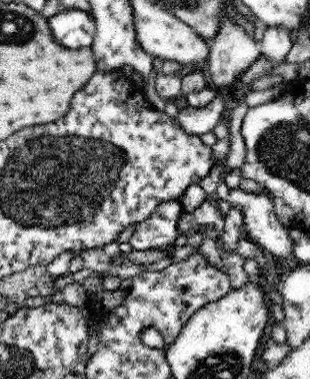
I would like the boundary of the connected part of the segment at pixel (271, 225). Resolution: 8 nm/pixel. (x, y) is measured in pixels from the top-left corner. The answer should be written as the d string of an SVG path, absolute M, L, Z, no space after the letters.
M223 178L217 184L214 199L217 202L228 201L229 206L242 210L244 216L245 237L252 239L276 261L281 258L290 258L294 256L294 239L290 237L289 228L283 226L274 212L273 199L268 193L250 193L238 188L230 188L226 185Z

